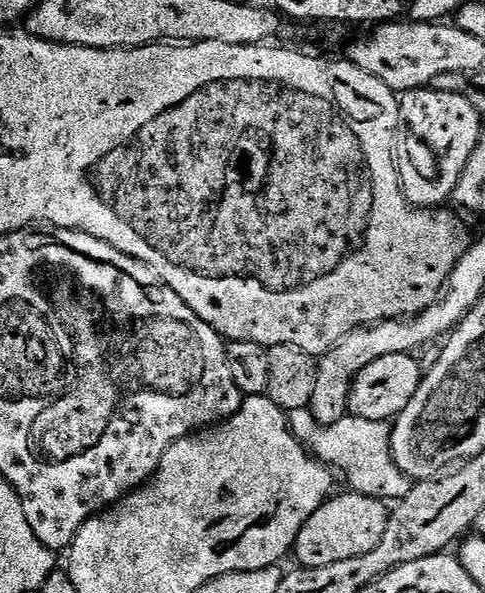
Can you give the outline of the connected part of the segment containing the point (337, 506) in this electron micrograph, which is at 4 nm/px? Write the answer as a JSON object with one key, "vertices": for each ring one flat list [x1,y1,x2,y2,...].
{"vertices":[[344,492,330,496,329,500,324,501,307,519,307,523,303,523,295,546,298,566,307,569,327,567,331,563,340,563,342,559,367,555,375,551,375,547,379,547,379,539,383,539,383,531,387,531,389,522,390,510,385,509,386,502,380,497]]}

